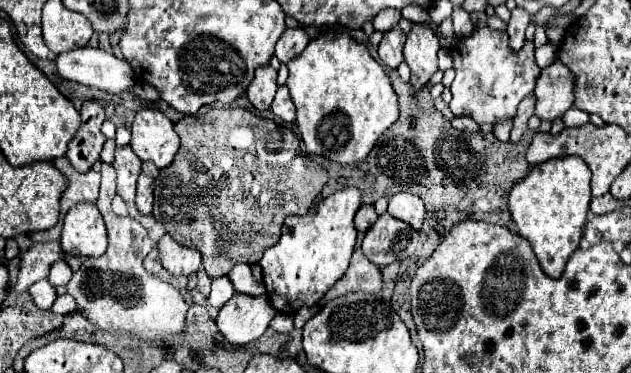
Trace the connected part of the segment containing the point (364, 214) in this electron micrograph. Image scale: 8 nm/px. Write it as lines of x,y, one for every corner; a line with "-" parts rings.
362,204
360,210
356,212
356,230
366,232
372,226
372,222
376,222
376,218
378,218
378,214
376,214
374,206
372,204

